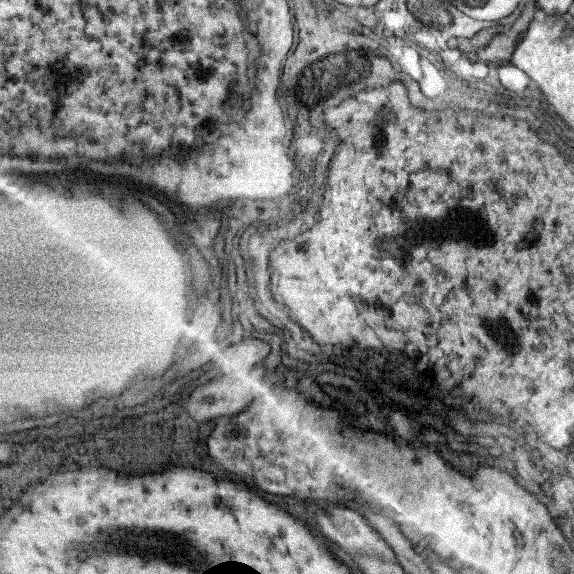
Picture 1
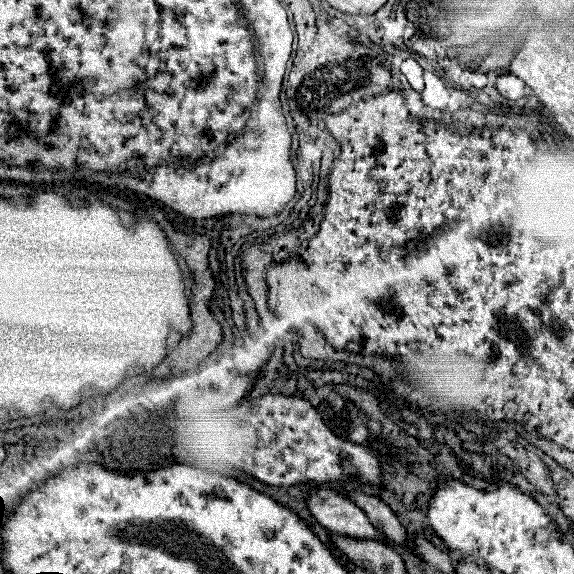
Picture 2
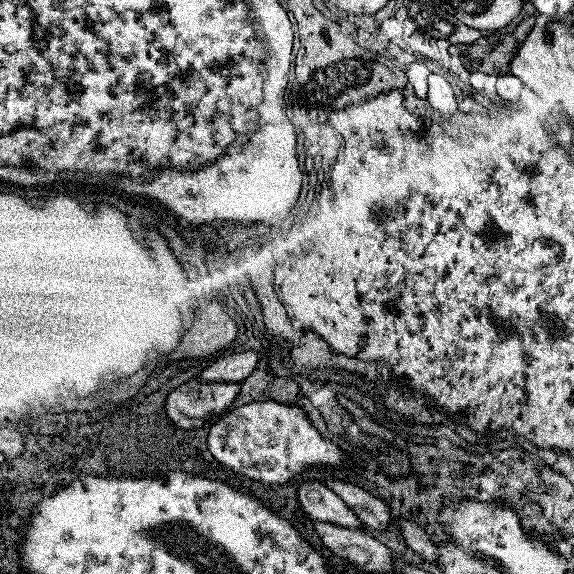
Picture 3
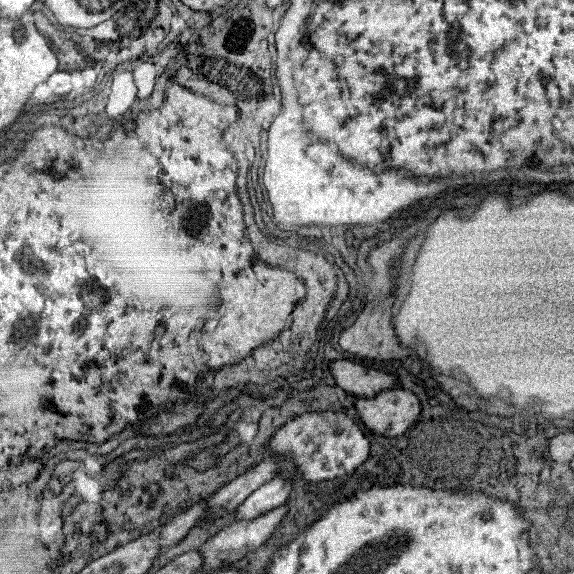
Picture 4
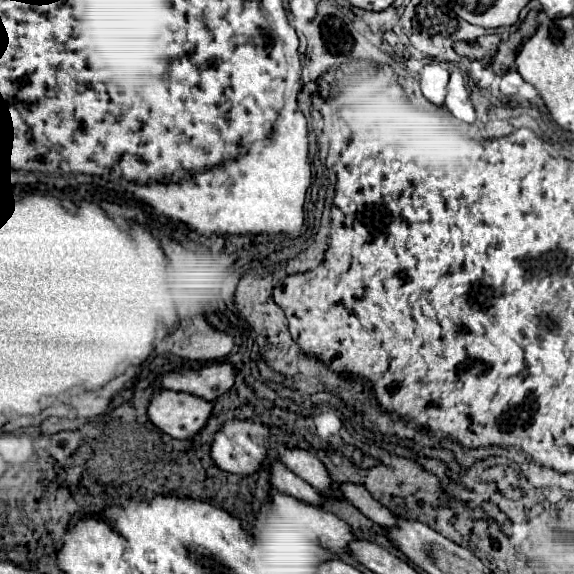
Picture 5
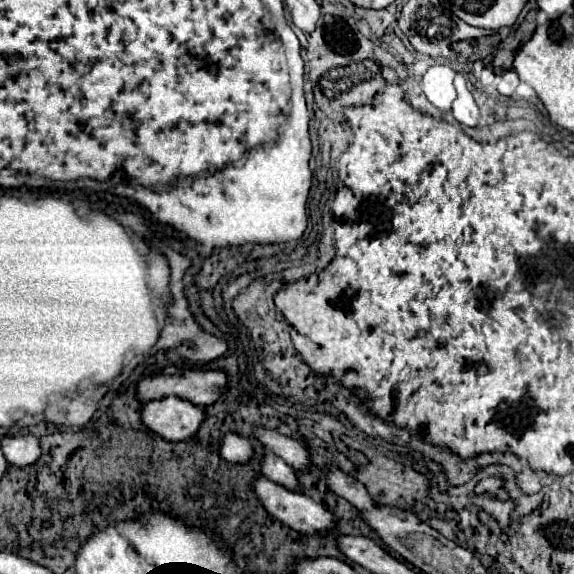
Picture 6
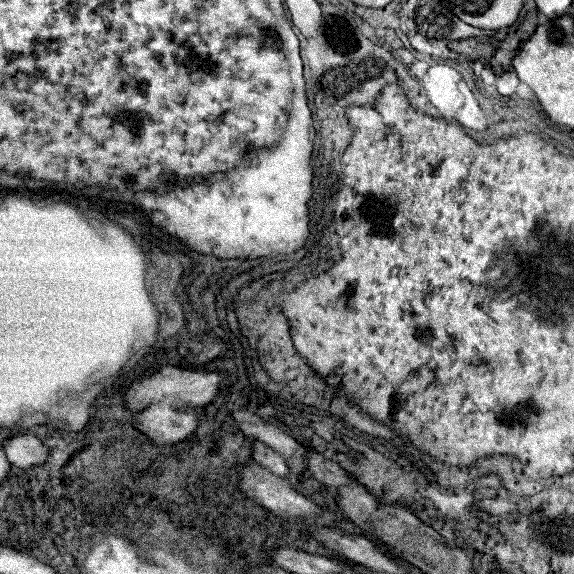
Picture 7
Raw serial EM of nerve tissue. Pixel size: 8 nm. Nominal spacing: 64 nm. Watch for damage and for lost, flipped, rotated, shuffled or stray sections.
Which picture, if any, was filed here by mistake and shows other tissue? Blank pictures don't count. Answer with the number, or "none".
none

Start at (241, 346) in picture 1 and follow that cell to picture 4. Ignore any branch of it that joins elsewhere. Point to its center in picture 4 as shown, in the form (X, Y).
(353, 377)

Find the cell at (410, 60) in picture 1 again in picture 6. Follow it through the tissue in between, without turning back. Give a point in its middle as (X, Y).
(438, 84)

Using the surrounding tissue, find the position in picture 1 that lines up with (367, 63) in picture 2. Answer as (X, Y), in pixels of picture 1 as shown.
(368, 54)

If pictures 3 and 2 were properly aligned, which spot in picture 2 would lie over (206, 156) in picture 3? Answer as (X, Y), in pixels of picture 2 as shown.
(205, 157)

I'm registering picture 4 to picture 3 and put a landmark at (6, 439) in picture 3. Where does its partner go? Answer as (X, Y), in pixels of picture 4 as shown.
(572, 443)

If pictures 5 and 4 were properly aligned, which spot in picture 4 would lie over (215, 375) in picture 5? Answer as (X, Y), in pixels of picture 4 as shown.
(358, 375)

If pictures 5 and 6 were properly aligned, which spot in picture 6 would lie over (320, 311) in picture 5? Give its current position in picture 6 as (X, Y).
(320, 311)

